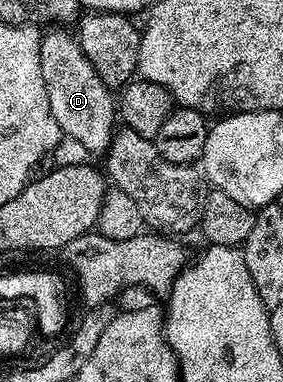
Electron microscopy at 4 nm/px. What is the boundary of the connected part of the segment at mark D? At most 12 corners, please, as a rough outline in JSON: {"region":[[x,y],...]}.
{"region":[[45,31],[51,115],[101,155],[118,124],[113,93],[73,35]]}

